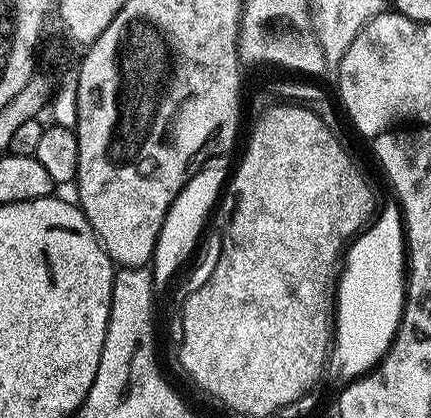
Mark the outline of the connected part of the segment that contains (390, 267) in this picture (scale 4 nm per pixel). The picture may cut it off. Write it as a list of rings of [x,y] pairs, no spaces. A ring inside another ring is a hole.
[[[391,203],[381,212],[379,209],[375,219],[347,249],[338,276],[334,343],[326,364],[327,379],[351,382],[371,372],[392,347],[392,339],[400,329],[406,295],[406,233],[399,203]]]

